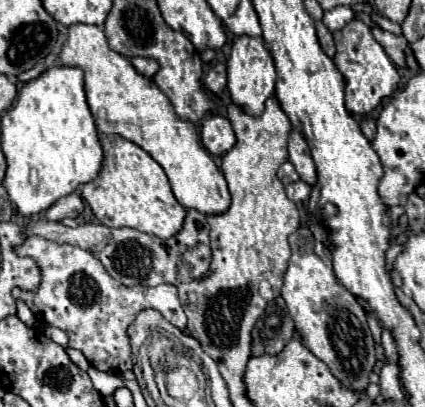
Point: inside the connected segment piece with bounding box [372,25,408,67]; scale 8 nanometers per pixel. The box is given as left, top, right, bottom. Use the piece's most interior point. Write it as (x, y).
(395, 47)

